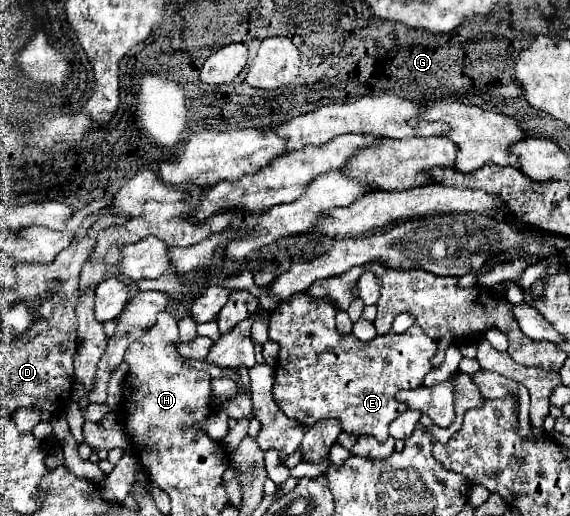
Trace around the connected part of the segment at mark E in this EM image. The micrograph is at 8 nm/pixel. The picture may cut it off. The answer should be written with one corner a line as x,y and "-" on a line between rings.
296,294
286,302
280,302
278,308
272,312
268,340
280,346
278,352
278,368
276,368
276,382
274,382
274,400
278,402
280,410
298,420
304,426
312,426
322,418
338,418
342,422
342,430
350,434
366,434
374,436
378,442
386,442
388,438
388,424
396,420
400,414
408,410
404,402
396,402
396,394
400,390
414,390
422,384
424,376
430,372
430,358
434,356
438,344
436,340
428,338
420,326
410,326
404,334
386,334
376,336
372,342
360,342
354,334
342,336
334,326
336,308
326,298
312,298
308,294

